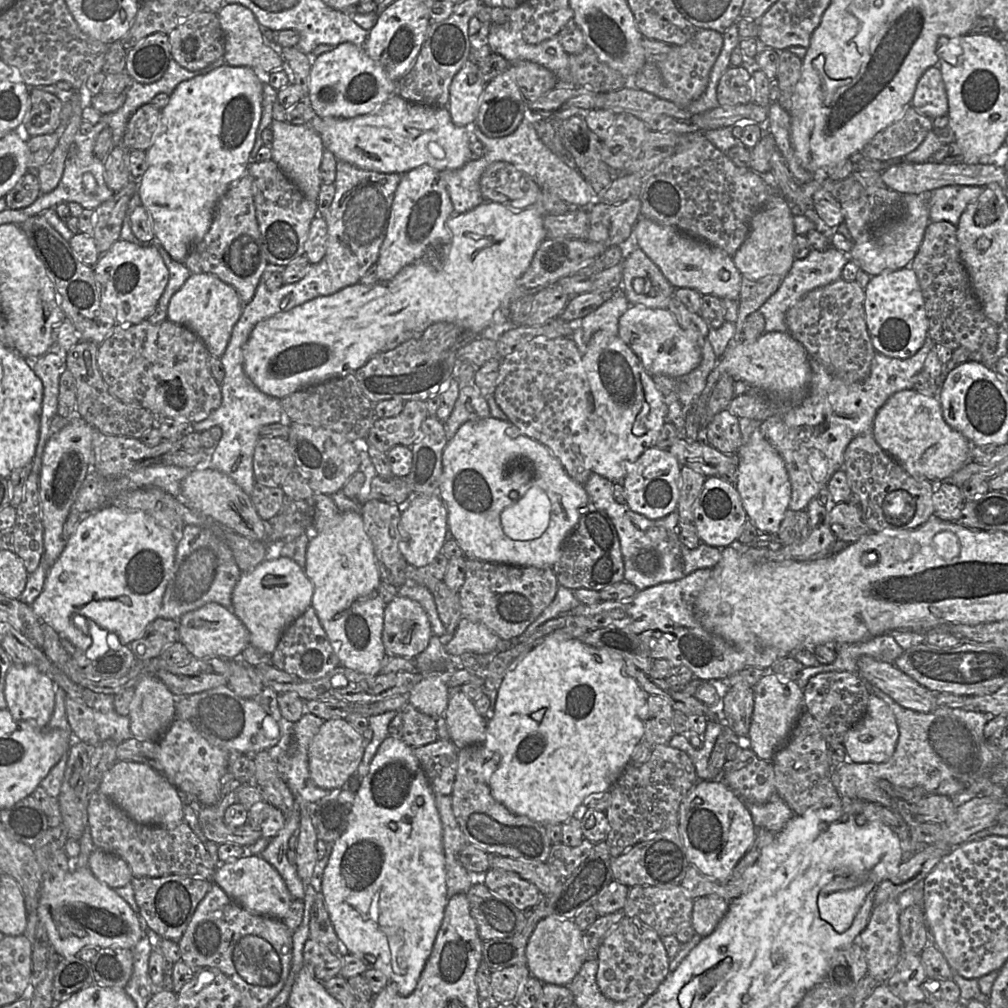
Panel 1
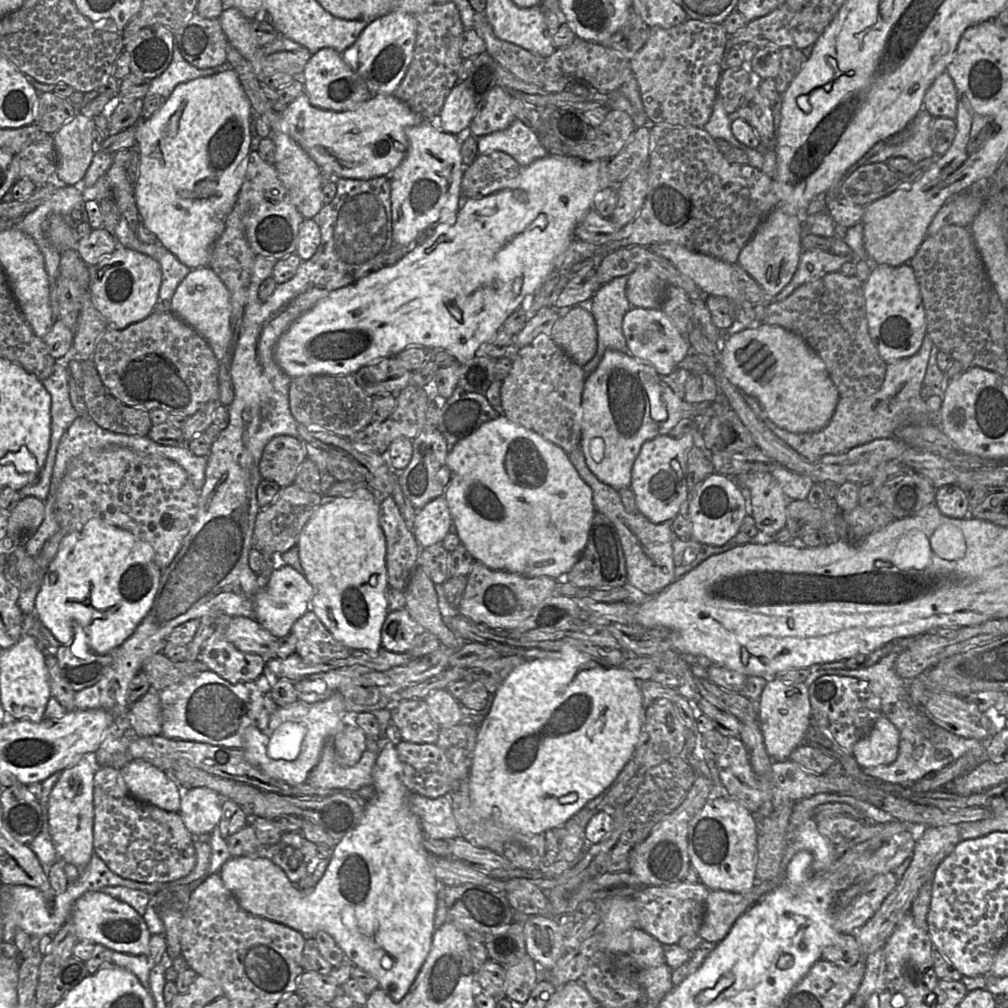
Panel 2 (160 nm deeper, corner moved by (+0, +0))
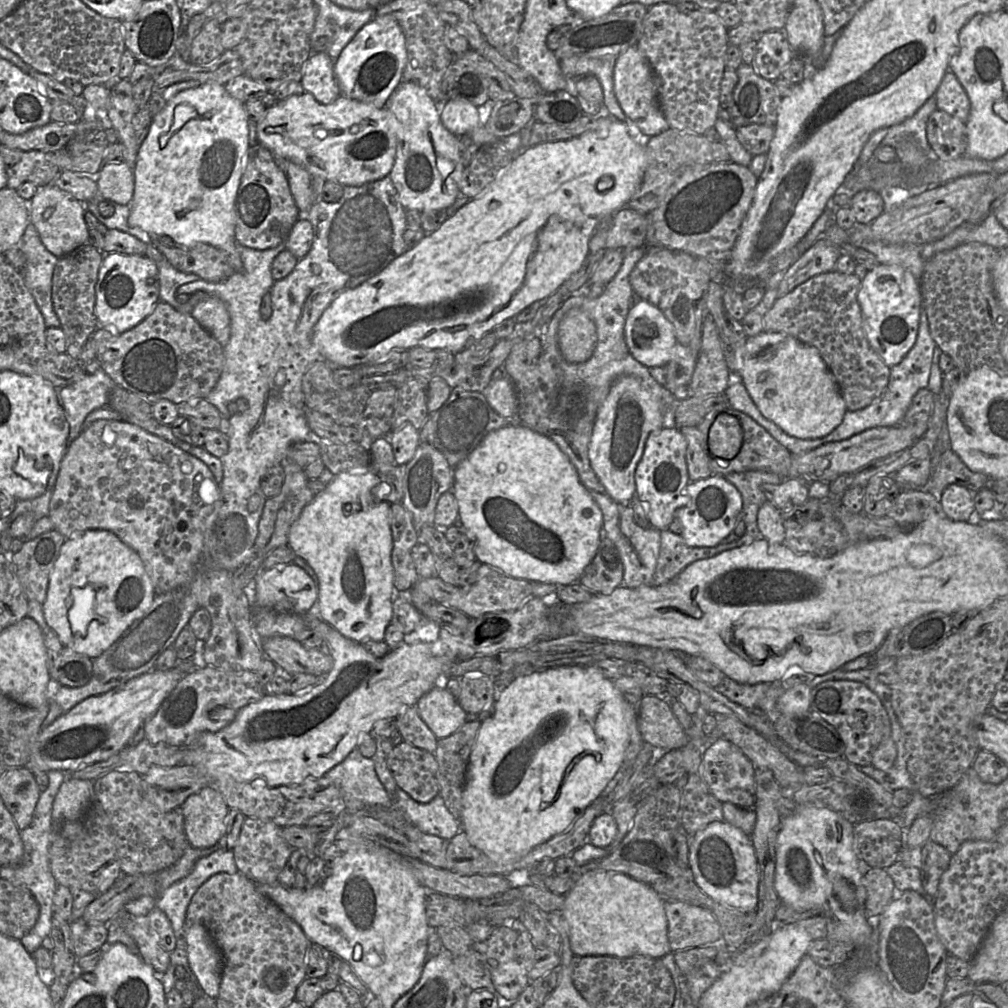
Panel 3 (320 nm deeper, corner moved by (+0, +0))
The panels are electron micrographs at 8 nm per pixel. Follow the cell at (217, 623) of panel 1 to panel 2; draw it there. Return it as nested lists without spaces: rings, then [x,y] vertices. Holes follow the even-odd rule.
[[[244,616],[231,618],[225,631],[225,637],[238,650],[245,653],[256,653],[265,661],[276,657],[279,639],[255,619]]]

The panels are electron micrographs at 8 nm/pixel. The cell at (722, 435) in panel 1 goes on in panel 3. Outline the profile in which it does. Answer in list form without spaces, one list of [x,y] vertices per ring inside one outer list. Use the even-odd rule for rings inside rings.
[[[732,408],[714,410],[709,412],[696,427],[702,435],[702,447],[705,453],[708,455],[710,468],[713,475],[725,476],[734,472],[764,471],[777,474],[783,479],[791,478],[792,474],[790,473],[790,467],[792,454],[748,415]],[[720,414],[729,414],[735,416],[739,420],[743,431],[743,443],[740,451],[734,458],[729,460],[712,455],[708,447],[709,429],[713,421]]]

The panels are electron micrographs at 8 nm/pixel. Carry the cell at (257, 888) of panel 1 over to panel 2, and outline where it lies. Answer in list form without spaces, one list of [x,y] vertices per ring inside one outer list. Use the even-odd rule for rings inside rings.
[[[387,740],[377,755],[372,776],[374,795],[365,802],[360,823],[333,847],[330,863],[311,893],[300,892],[278,865],[269,858],[259,856],[230,858],[219,875],[246,912],[291,927],[306,938],[314,937],[318,931],[327,932],[348,961],[370,973],[378,981],[379,988],[394,1002],[399,1002],[409,991],[431,948],[436,930],[438,880],[427,861],[429,852],[423,846],[419,819],[407,805],[409,791],[403,783],[396,746]],[[382,957],[392,961],[390,969],[381,966]]]

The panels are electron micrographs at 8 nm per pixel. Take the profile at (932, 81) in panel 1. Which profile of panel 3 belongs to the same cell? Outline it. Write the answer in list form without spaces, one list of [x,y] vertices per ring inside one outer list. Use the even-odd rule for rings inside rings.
[[[947,70],[935,92],[937,109],[966,123],[970,112],[969,97],[956,75]]]

